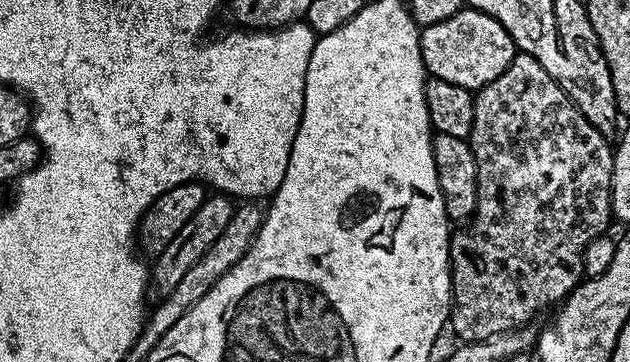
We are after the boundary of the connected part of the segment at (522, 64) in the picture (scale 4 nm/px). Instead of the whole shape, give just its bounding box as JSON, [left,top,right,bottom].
[449,52,613,342]

